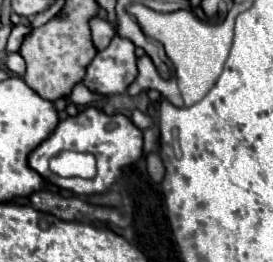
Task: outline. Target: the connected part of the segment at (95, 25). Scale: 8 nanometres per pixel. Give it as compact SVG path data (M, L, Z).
M92 18L90 22L90 28L92 28L92 42L98 50L104 50L110 42L110 38L114 36L114 26L108 24L106 20L102 18Z

